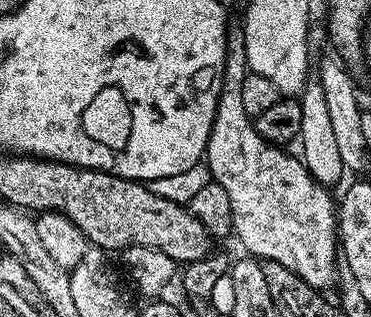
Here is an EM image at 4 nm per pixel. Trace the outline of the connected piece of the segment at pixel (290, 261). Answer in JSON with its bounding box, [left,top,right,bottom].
[204,27,340,291]

